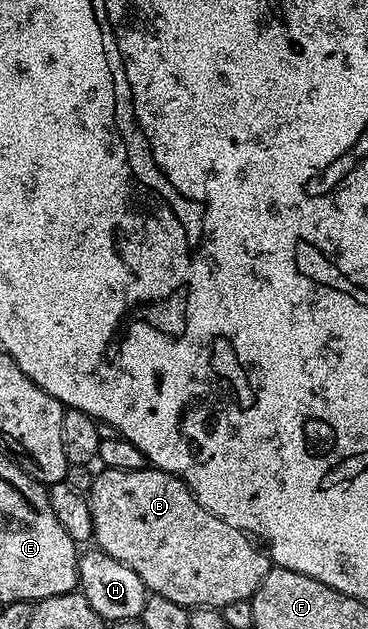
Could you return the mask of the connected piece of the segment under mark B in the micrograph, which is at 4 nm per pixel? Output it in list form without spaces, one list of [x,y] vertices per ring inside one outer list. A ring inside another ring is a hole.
[[[146,467],[139,471],[115,471],[114,469],[102,468],[100,472],[94,476],[93,486],[87,495],[89,518],[93,521],[93,541],[96,548],[103,550],[107,555],[111,555],[111,559],[119,559],[123,563],[127,563],[127,567],[131,567],[131,571],[135,571],[135,575],[139,575],[139,579],[143,579],[145,588],[149,593],[158,593],[163,595],[163,599],[172,599],[175,603],[186,607],[210,605],[212,609],[220,609],[221,606],[227,603],[239,603],[252,598],[253,593],[259,587],[259,583],[263,583],[263,579],[268,575],[271,568],[268,552],[261,550],[260,553],[252,545],[254,542],[246,534],[240,533],[238,529],[231,527],[227,523],[223,523],[223,519],[211,515],[211,511],[207,511],[197,502],[193,492],[179,478],[152,467]]]

